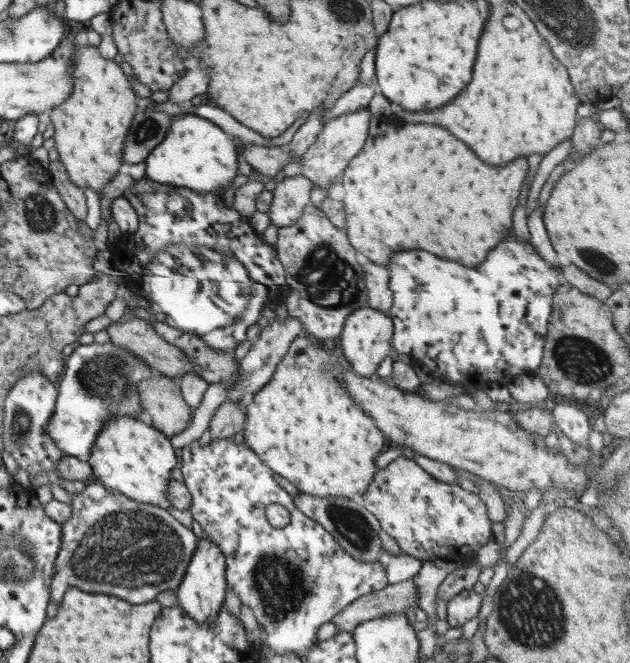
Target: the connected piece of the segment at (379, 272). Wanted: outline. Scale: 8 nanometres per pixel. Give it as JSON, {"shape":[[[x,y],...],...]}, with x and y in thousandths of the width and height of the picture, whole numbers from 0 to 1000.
{"shape":[[[570,389],[578,410],[578,431],[583,440],[583,459],[592,468],[617,474],[621,437],[616,434],[616,407],[595,401],[589,392]]]}

